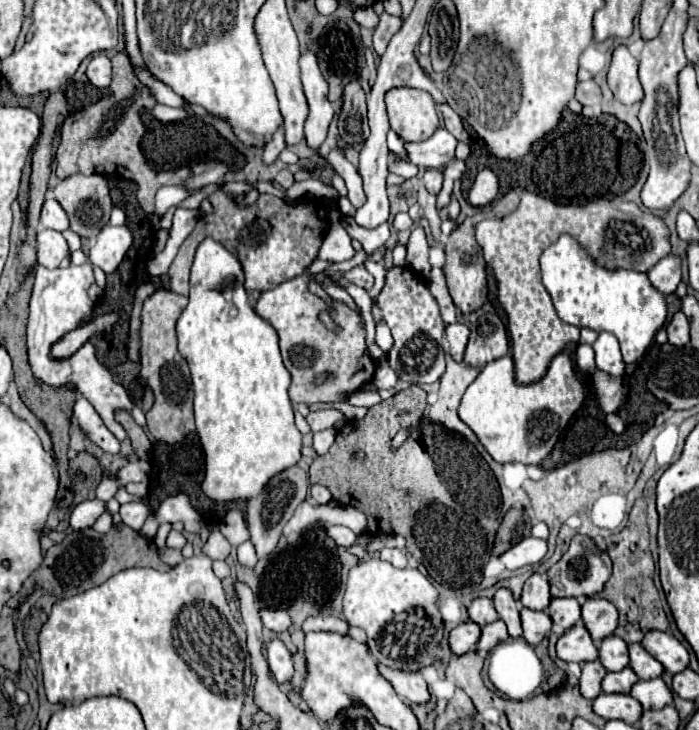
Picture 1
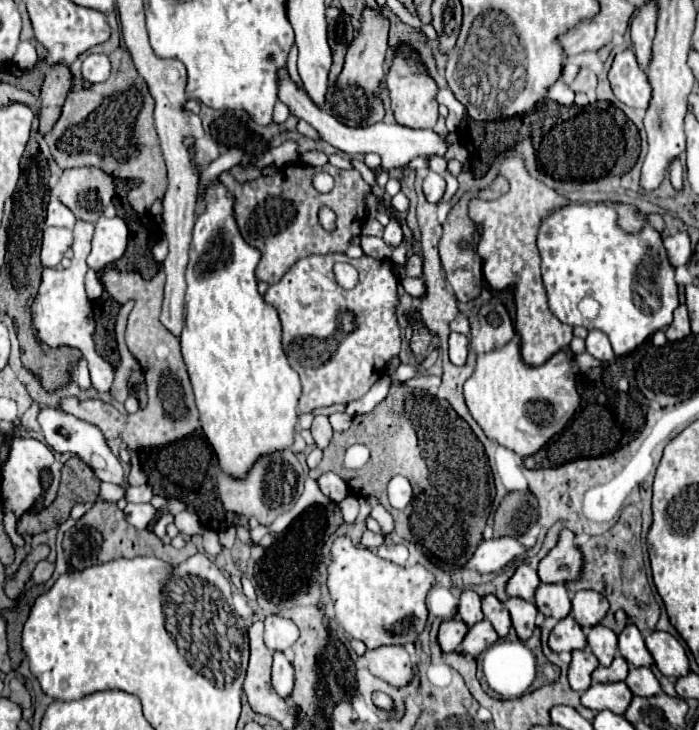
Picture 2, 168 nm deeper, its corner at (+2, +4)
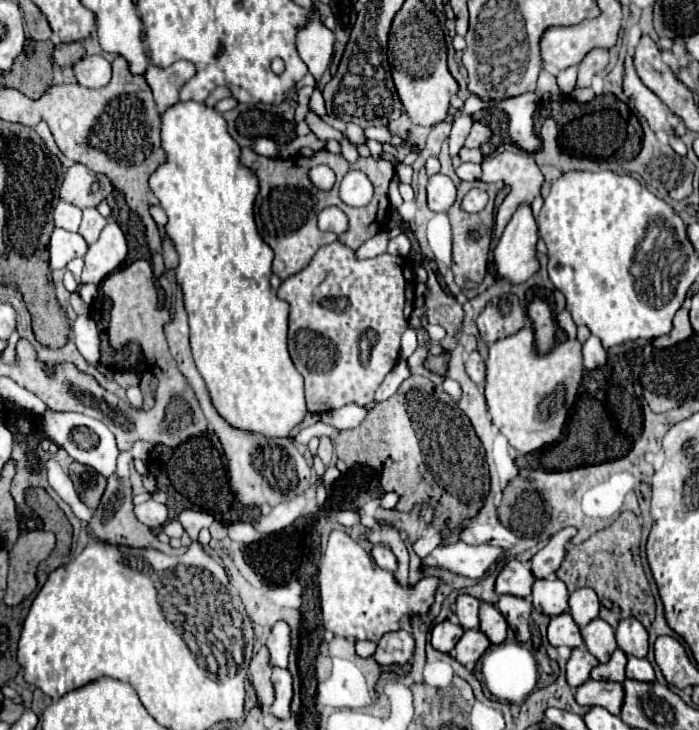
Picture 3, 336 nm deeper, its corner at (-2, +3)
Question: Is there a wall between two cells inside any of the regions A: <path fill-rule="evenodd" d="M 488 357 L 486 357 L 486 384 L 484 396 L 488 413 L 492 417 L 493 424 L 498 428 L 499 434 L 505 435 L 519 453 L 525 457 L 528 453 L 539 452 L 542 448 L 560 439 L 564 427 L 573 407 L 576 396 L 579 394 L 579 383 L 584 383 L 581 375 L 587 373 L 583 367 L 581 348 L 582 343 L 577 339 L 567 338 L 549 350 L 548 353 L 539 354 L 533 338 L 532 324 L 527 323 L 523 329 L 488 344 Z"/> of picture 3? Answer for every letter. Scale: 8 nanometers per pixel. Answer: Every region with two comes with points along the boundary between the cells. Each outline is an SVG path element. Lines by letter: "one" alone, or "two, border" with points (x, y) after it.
A: one

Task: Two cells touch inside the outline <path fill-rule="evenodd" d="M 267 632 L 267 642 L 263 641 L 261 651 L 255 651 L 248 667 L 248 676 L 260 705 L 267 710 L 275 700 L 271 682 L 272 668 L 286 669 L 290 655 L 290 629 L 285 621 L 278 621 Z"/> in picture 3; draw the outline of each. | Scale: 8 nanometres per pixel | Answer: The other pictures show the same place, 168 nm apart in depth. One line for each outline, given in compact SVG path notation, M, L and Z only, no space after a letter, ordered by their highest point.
M278 621L267 632L267 642L263 641L262 645L266 646L269 654L269 666L272 668L286 669L288 665L288 655L290 655L290 629L285 621Z
M266 646L255 651L248 667L248 676L260 705L267 710L275 700L275 691L271 682L272 667L269 666L269 654Z

